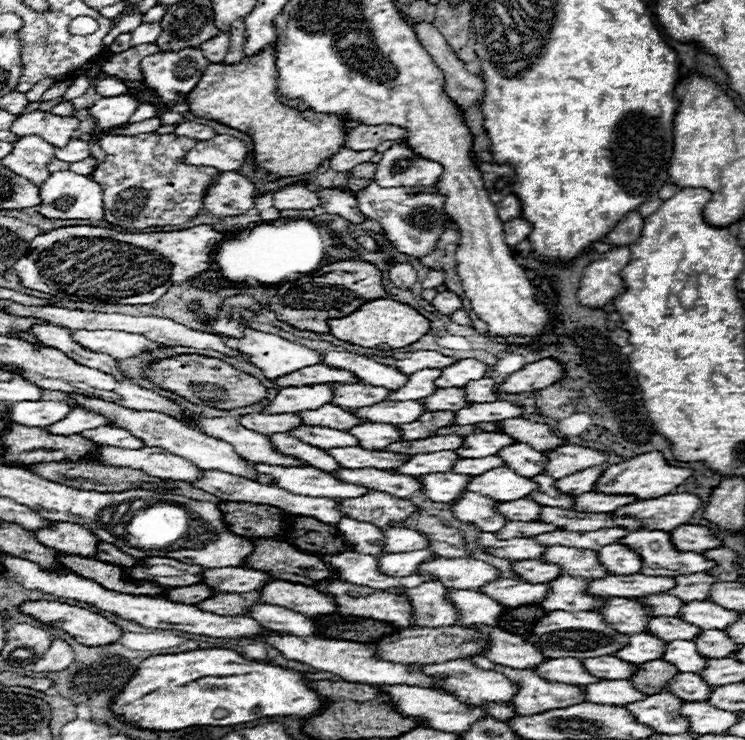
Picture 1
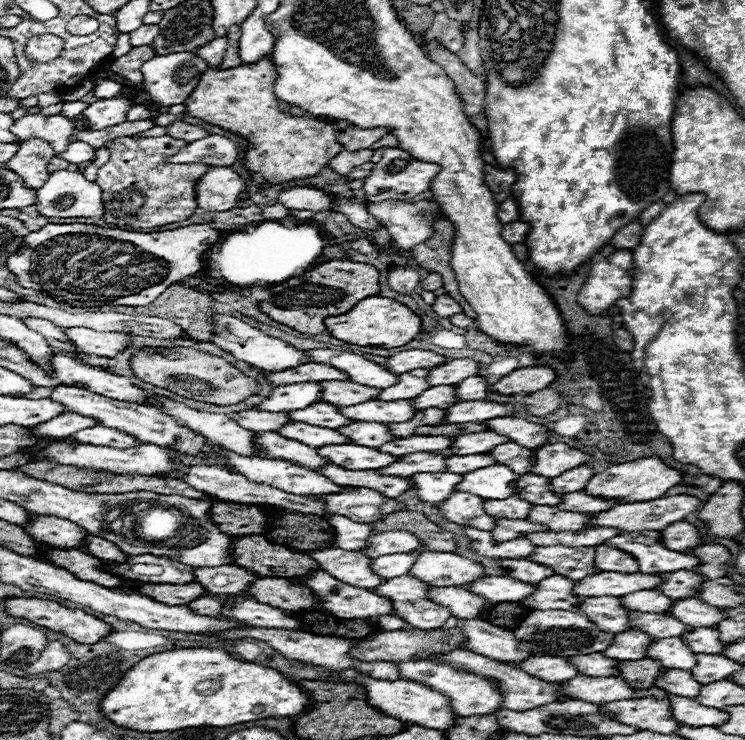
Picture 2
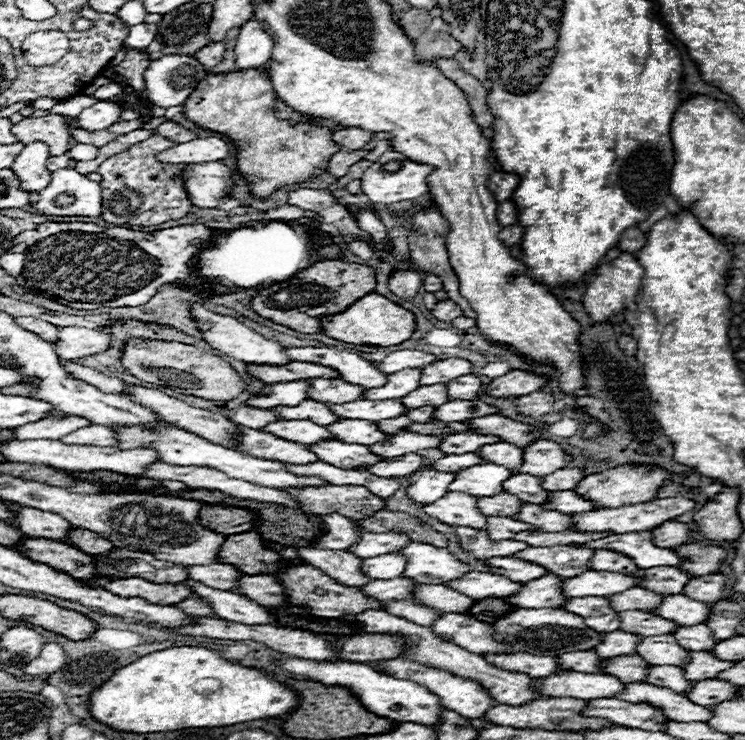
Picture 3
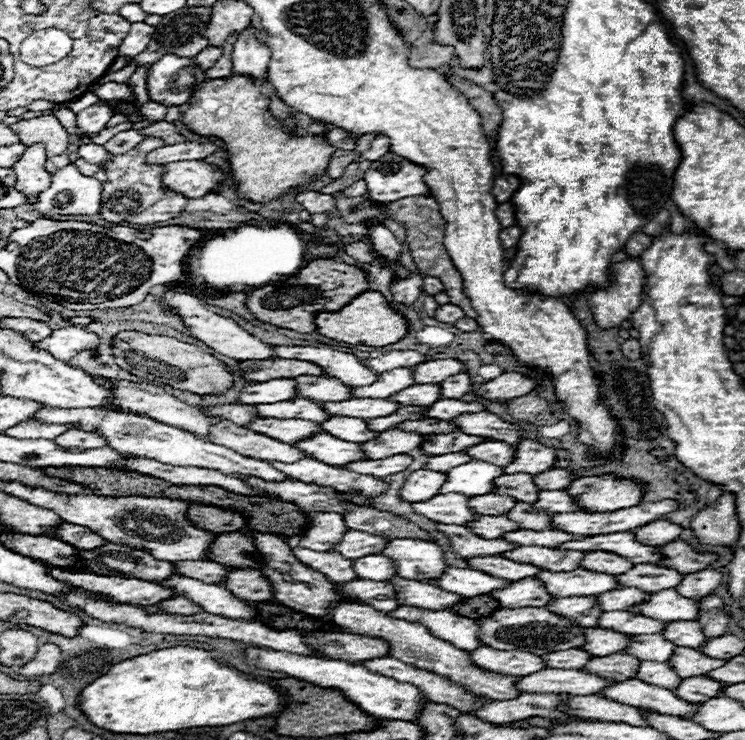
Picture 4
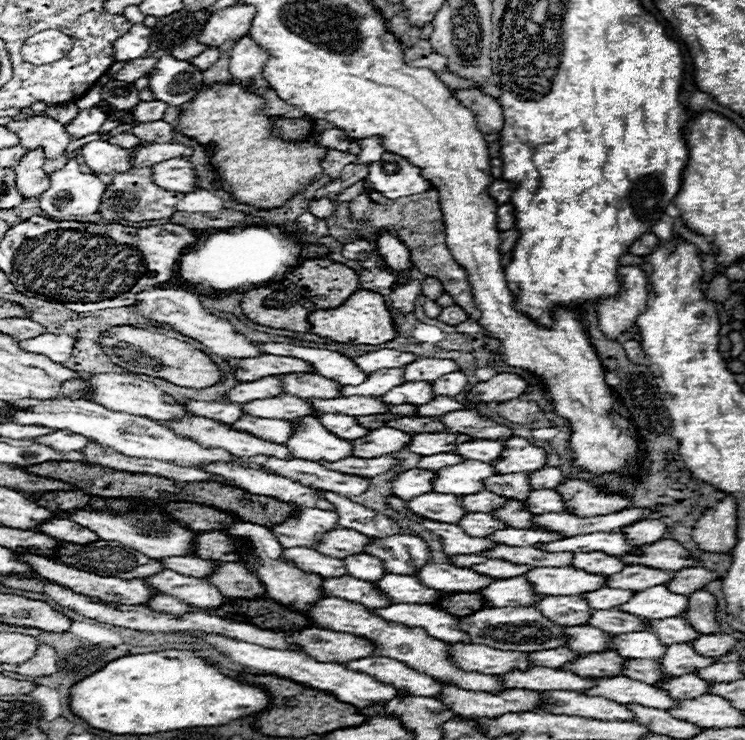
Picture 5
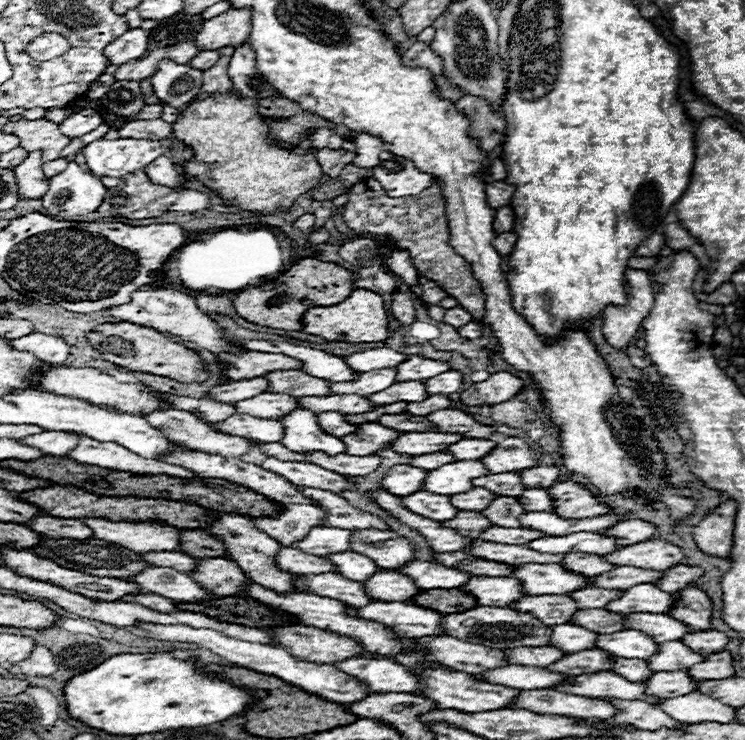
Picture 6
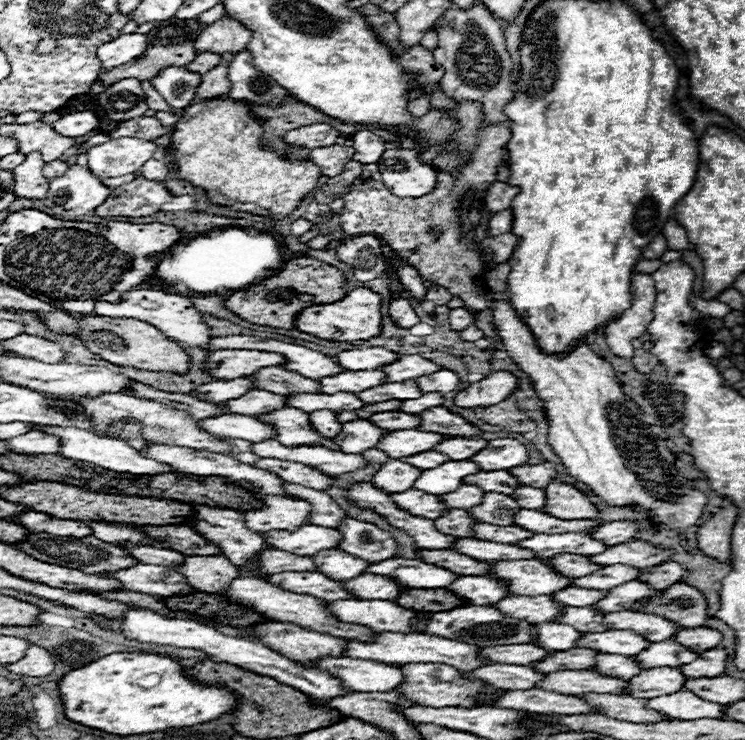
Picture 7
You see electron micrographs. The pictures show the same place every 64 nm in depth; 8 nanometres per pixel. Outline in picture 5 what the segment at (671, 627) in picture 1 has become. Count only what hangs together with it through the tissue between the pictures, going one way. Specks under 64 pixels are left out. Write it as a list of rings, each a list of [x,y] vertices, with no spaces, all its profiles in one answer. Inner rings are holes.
[[[596,610],[596,614],[592,614],[590,622],[594,628],[600,628],[608,634],[628,634],[628,632],[642,632],[648,628],[648,620],[646,618],[638,618],[634,614],[628,612],[620,612],[620,610]]]

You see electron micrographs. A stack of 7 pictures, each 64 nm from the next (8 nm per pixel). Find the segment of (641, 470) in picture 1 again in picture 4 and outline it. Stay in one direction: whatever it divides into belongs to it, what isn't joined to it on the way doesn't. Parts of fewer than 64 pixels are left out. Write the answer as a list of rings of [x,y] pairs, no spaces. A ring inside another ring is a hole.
[[[602,474],[576,478],[568,492],[576,502],[580,502],[580,506],[584,506],[586,512],[612,512],[640,504],[644,488],[640,482]]]

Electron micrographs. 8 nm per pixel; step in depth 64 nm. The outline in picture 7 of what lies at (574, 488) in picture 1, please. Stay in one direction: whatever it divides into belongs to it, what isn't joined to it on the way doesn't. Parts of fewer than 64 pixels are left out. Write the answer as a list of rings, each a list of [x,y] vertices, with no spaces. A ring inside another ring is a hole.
[[[536,464],[536,466],[518,466],[516,470],[510,470],[524,486],[548,486],[556,478],[556,470],[548,464]]]

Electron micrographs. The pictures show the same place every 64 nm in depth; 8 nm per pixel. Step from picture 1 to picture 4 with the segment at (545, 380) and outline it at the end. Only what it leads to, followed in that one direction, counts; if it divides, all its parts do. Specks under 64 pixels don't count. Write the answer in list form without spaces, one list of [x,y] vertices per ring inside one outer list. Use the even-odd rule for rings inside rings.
[[[504,372],[502,376],[480,384],[476,388],[476,394],[486,400],[512,400],[512,398],[520,398],[520,396],[532,392],[536,386],[538,386],[538,382],[526,378],[524,374]]]

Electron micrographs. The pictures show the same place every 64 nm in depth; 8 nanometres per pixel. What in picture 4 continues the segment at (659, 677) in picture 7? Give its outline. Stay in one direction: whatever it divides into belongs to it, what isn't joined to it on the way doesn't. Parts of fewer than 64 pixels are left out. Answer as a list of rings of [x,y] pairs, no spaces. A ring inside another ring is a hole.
[[[684,678],[680,686],[674,690],[674,694],[680,694],[680,698],[688,698],[688,702],[706,702],[710,698],[724,696],[726,686],[722,682],[716,682],[712,678]]]

